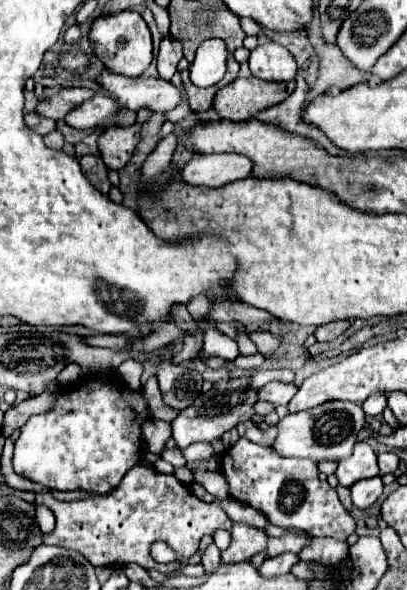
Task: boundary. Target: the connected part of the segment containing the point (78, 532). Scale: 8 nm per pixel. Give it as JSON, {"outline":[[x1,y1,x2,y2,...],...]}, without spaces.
{"outline":[[146,464,132,466,120,486,108,496,60,502,52,494,36,494,34,504,48,506,56,516,56,528,44,542,76,550,84,554,92,566,124,566,132,562,146,570,156,568,160,572,174,572,180,568,178,562,158,564,152,560,152,542,164,540,180,556,192,558,204,534,232,528,232,520,226,516,220,502,202,502,174,474,162,474]]}

